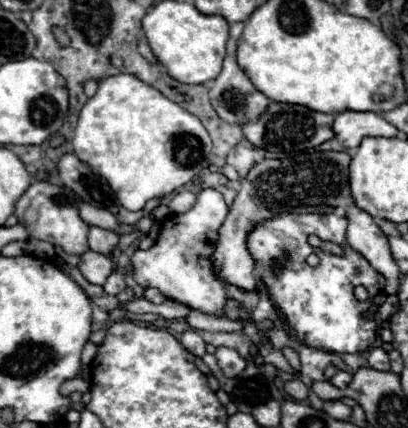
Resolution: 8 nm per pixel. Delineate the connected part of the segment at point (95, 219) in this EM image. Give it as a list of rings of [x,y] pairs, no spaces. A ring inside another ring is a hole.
[[[81,202],[79,204],[79,214],[81,218],[89,224],[89,226],[99,226],[99,228],[107,228],[107,230],[115,230],[117,232],[117,220],[113,218],[113,214],[109,210],[103,208],[95,208],[91,204]]]

